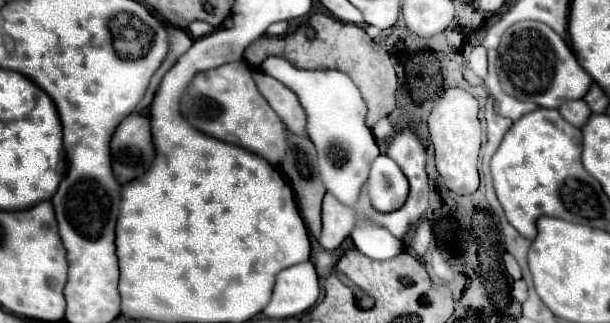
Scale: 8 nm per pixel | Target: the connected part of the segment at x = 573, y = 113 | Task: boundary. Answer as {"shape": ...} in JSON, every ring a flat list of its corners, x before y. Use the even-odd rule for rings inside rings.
{"shape":[[578,99,578,101,570,101,570,103,562,103,560,107,558,107,558,111,560,111,560,115,568,121,568,123,572,123,574,127,584,127,584,123,588,121,588,117,590,117,590,113,592,111,588,111,588,105,582,101,582,99]]}

